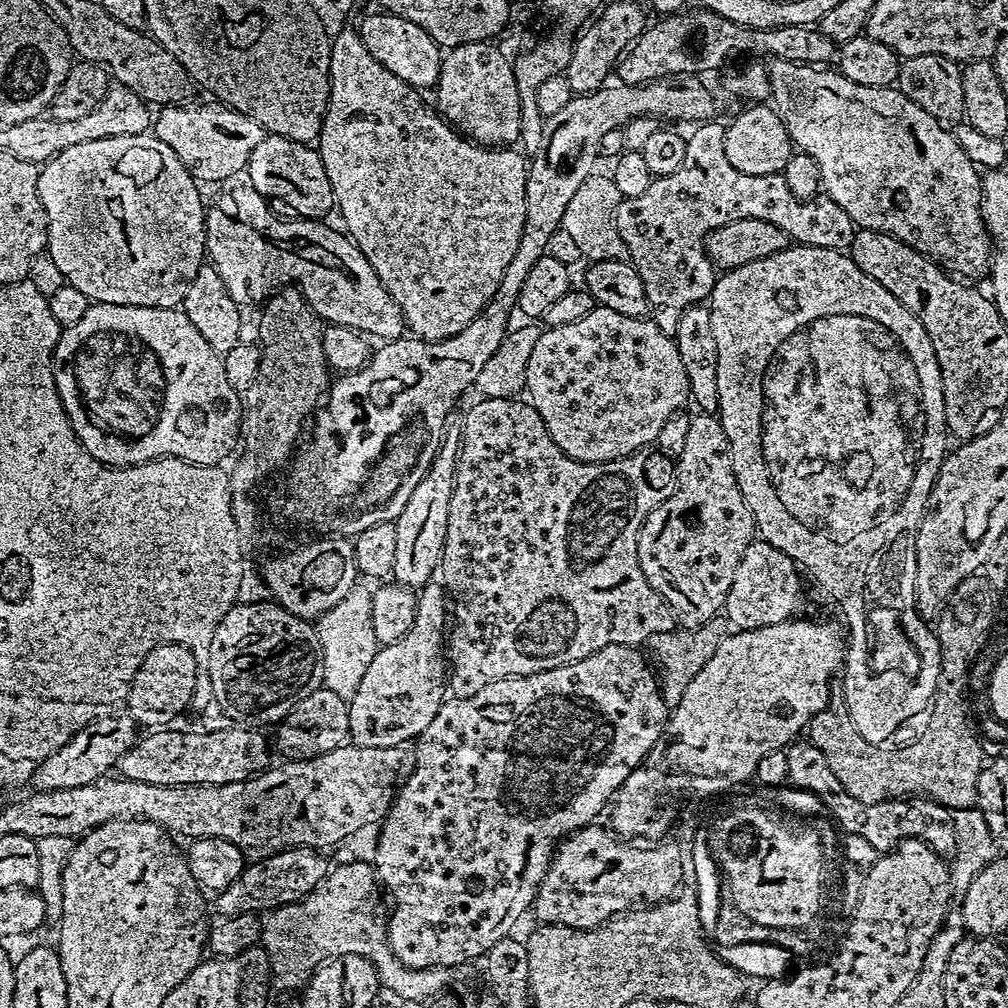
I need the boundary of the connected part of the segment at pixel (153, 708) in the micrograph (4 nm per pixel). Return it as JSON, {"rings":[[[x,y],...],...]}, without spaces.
{"rings":[[[161,642],[138,666],[132,684],[128,688],[127,715],[145,729],[156,730],[168,726],[172,719],[187,706],[196,692],[196,664],[198,657],[191,648],[175,642]]]}

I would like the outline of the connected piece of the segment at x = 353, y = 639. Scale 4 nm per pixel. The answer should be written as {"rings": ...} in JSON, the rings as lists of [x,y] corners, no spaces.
{"rings":[[[357,586],[350,594],[346,594],[346,598],[342,598],[342,602],[338,602],[338,606],[326,610],[326,614],[322,614],[314,624],[318,642],[322,646],[323,687],[343,700],[352,700],[354,694],[358,694],[362,674],[366,674],[378,651],[371,609],[371,591],[367,587]]]}

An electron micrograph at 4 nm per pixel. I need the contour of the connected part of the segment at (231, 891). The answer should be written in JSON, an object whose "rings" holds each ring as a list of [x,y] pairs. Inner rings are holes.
{"rings":[[[286,848],[283,852],[265,855],[257,864],[249,863],[239,878],[215,893],[216,908],[221,917],[236,916],[241,912],[263,913],[273,906],[292,903],[307,892],[312,892],[330,871],[330,863],[323,851],[314,848]]]}

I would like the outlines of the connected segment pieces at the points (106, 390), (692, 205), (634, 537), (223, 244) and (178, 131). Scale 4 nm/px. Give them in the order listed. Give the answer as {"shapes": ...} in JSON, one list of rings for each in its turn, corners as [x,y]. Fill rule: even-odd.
{"shapes":[[[[89,303],[86,314],[61,331],[52,355],[52,377],[80,445],[111,468],[147,464],[163,456],[216,466],[242,436],[241,393],[226,382],[221,353],[210,350],[180,308]]],[[[700,122],[695,125],[692,136],[687,137],[686,158],[682,158],[682,166],[674,170],[674,174],[666,174],[653,178],[650,186],[637,196],[625,196],[615,210],[615,221],[622,242],[628,247],[627,259],[638,270],[638,278],[642,278],[642,286],[648,295],[648,303],[653,309],[676,308],[683,310],[692,304],[707,301],[712,288],[718,279],[717,269],[704,250],[704,241],[715,228],[724,226],[726,222],[738,222],[742,218],[774,218],[776,225],[786,230],[788,236],[796,244],[809,244],[819,248],[839,248],[848,250],[852,247],[852,239],[858,231],[852,223],[850,214],[838,206],[826,194],[811,196],[808,200],[798,198],[794,190],[786,184],[786,178],[779,172],[774,174],[742,174],[742,170],[734,170],[730,166],[730,158],[726,158],[723,123]]],[[[493,395],[492,400],[480,400],[462,419],[462,439],[460,441],[460,455],[456,457],[456,481],[452,487],[452,497],[450,498],[450,514],[448,515],[448,525],[446,526],[446,542],[442,553],[442,569],[444,568],[444,577],[442,583],[446,589],[447,595],[450,597],[450,631],[446,636],[446,656],[450,661],[450,692],[453,697],[461,696],[462,698],[470,698],[474,694],[478,694],[478,690],[482,690],[490,682],[501,680],[507,676],[525,676],[526,674],[538,674],[542,670],[554,670],[563,664],[569,664],[575,660],[586,658],[590,654],[594,654],[598,650],[602,650],[611,644],[626,644],[632,646],[647,645],[648,640],[654,634],[662,634],[669,632],[671,628],[677,627],[678,617],[669,605],[662,598],[662,594],[658,594],[658,590],[654,590],[646,582],[646,574],[642,574],[642,566],[638,562],[638,538],[640,537],[640,528],[644,525],[644,519],[664,501],[668,493],[674,487],[674,460],[673,457],[662,454],[660,449],[655,446],[642,448],[638,452],[632,452],[628,456],[623,456],[617,460],[607,460],[606,462],[598,462],[591,464],[590,462],[582,462],[567,456],[565,452],[554,442],[554,438],[550,438],[550,434],[546,430],[546,426],[542,422],[542,418],[538,414],[538,410],[534,410],[531,403],[525,402],[520,398],[505,398],[503,396]]],[[[243,186],[229,200],[224,200],[220,208],[209,207],[204,214],[204,247],[207,259],[218,270],[230,298],[239,305],[244,299],[267,301],[273,292],[285,287],[299,288],[309,308],[321,321],[328,324],[341,324],[347,328],[357,328],[369,337],[381,336],[381,341],[401,339],[406,325],[400,307],[384,289],[374,266],[362,254],[355,240],[349,238],[339,227],[331,228],[316,218],[291,218],[287,220],[276,212],[271,212],[269,201],[255,188]]],[[[211,103],[196,104],[193,108],[164,106],[154,116],[154,135],[178,154],[178,162],[198,182],[228,180],[239,172],[241,175],[247,169],[250,154],[254,154],[254,146],[266,135],[264,127],[254,118],[226,104]]]]}

